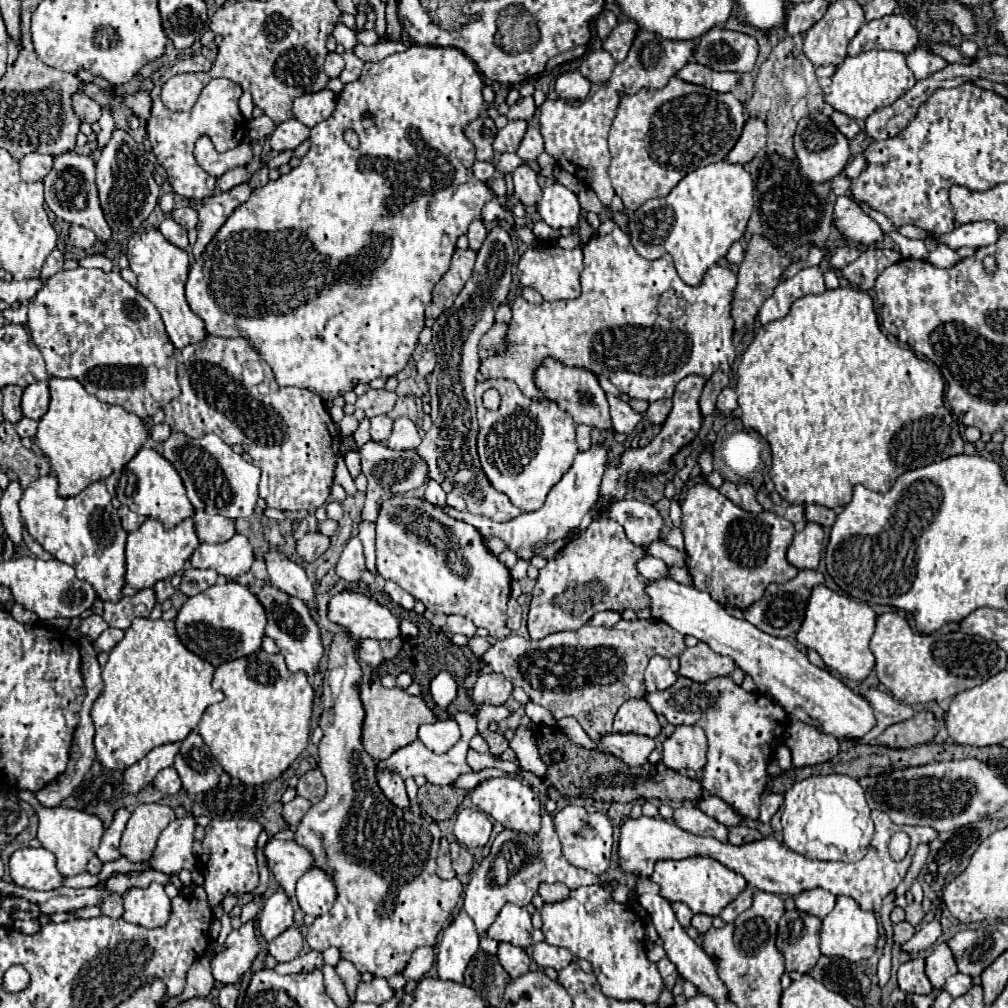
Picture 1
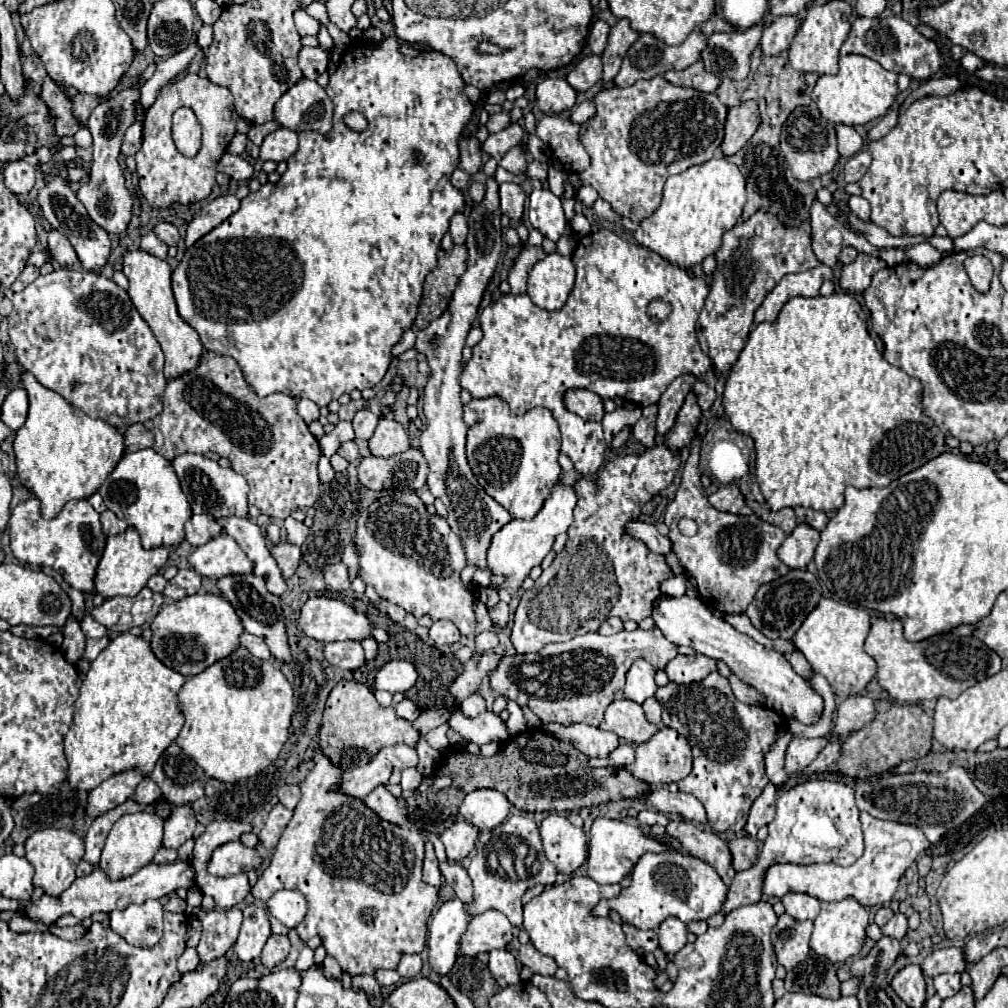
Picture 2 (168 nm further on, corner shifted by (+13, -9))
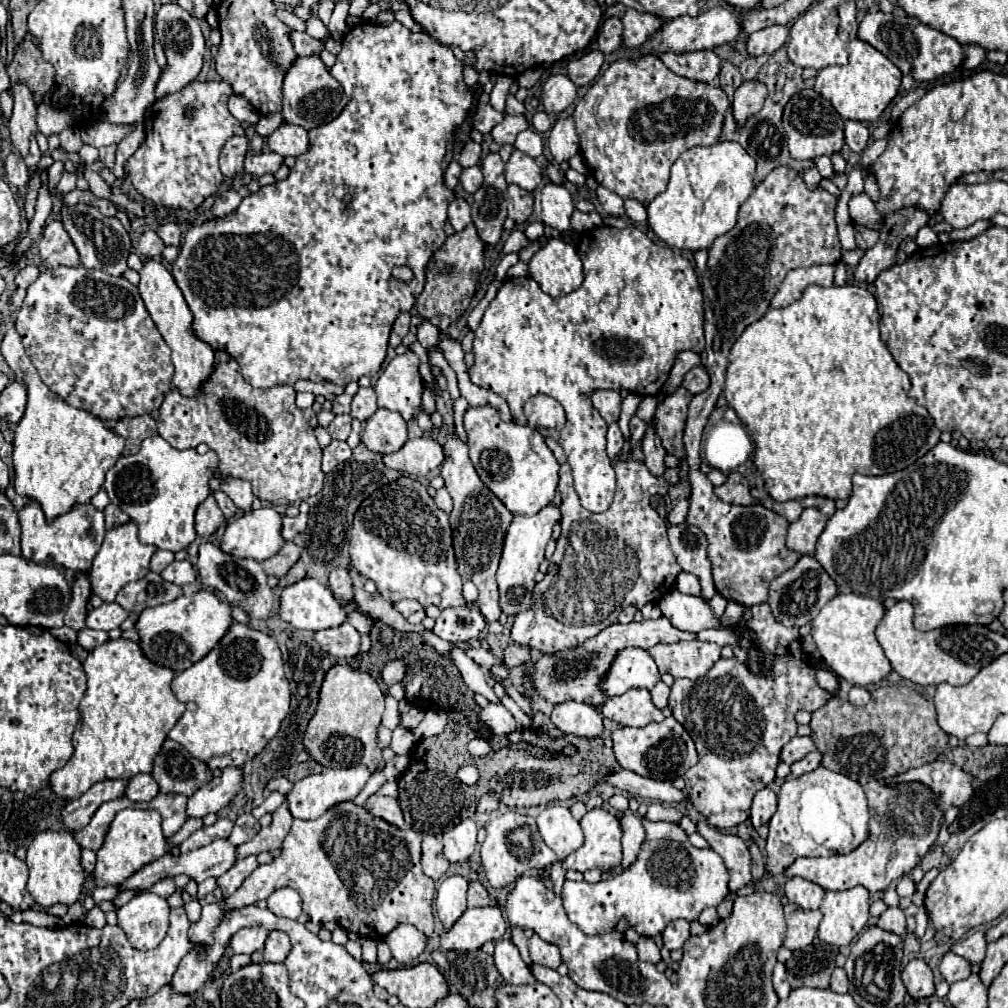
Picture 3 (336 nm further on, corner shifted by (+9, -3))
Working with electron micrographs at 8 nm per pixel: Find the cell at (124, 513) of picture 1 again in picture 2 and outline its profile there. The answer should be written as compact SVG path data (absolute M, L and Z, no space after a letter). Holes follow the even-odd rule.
M105 510L105 512L101 514L101 524L103 524L105 536L121 534L121 532L127 528L127 522L125 522L125 520L119 520L111 510Z

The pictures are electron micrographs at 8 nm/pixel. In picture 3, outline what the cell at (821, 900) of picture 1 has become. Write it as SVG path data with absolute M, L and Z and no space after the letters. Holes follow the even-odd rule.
M793 876L785 882L783 886L785 896L789 898L789 902L801 906L803 910L817 910L821 906L821 900L825 896L825 890L809 880L803 880L799 876Z

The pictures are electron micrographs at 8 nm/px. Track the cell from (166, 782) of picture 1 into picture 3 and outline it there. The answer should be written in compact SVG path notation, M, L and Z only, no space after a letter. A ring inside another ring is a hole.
M137 774L127 782L125 796L131 802L149 802L159 794L159 786L155 784L151 774Z

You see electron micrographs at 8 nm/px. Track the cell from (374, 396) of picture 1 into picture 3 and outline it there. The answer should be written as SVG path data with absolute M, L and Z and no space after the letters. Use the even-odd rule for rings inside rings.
M341 394L333 400L333 414L349 414L351 412L351 396Z

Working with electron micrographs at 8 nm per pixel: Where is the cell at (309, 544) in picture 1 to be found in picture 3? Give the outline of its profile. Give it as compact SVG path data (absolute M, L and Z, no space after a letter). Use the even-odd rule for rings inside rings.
M287 542L273 558L267 558L263 560L263 570L269 574L269 576L277 576L277 578L283 578L291 566L299 560L299 554L301 554L301 548L295 546L293 542Z

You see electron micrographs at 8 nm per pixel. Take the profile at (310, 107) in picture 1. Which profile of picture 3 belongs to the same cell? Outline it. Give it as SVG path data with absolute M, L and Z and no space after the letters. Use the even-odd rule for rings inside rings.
M319 54L311 56L299 56L291 64L291 68L285 74L283 82L283 118L287 124L303 126L305 130L313 130L321 124L327 124L335 120L341 110L347 104L347 96L343 92L343 86L329 74L327 66L321 62Z

